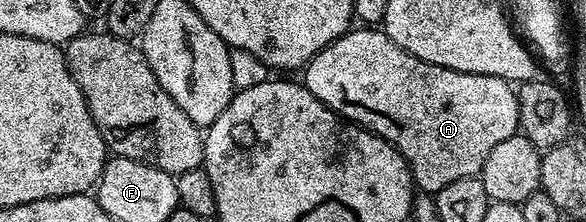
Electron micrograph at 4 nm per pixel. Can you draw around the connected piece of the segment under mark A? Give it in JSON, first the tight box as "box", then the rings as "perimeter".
{"box":[301,25,519,193],"perimeter":[[[367,25],[360,26],[358,29],[349,30],[341,37],[337,37],[328,47],[321,49],[321,53],[317,53],[309,60],[306,67],[302,68],[301,82],[304,87],[309,89],[309,93],[313,93],[313,97],[317,97],[317,101],[321,101],[329,109],[336,111],[347,122],[354,123],[357,127],[363,127],[365,130],[373,132],[374,135],[380,135],[382,139],[395,146],[401,153],[401,157],[405,157],[414,186],[420,192],[434,193],[445,189],[445,185],[449,185],[453,181],[461,181],[461,177],[478,176],[485,165],[485,157],[489,157],[489,153],[493,153],[493,148],[501,145],[501,141],[513,137],[519,131],[519,97],[516,88],[508,80],[492,75],[454,71],[445,69],[441,65],[433,65],[429,61],[421,61],[421,57],[413,57],[413,53],[401,49],[401,45],[393,42],[386,31],[372,29]]]}

